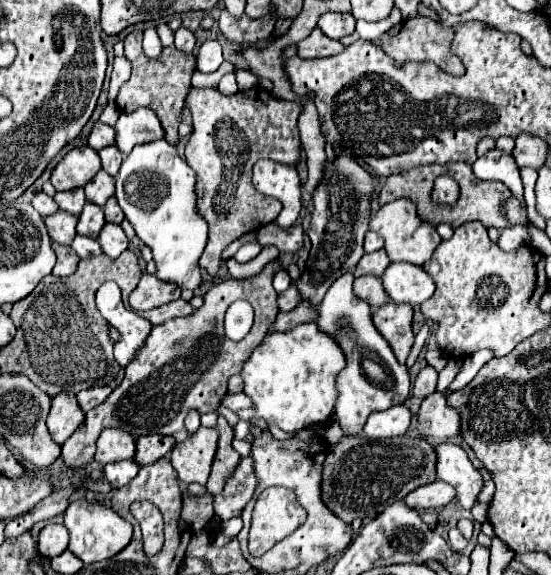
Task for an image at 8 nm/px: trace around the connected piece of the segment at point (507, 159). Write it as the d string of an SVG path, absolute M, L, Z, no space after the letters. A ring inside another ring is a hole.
M493 148L475 160L473 172L477 178L483 178L483 180L505 182L509 190L515 194L515 198L523 200L523 184L519 178L519 166L515 164L515 158L511 154L505 154Z

